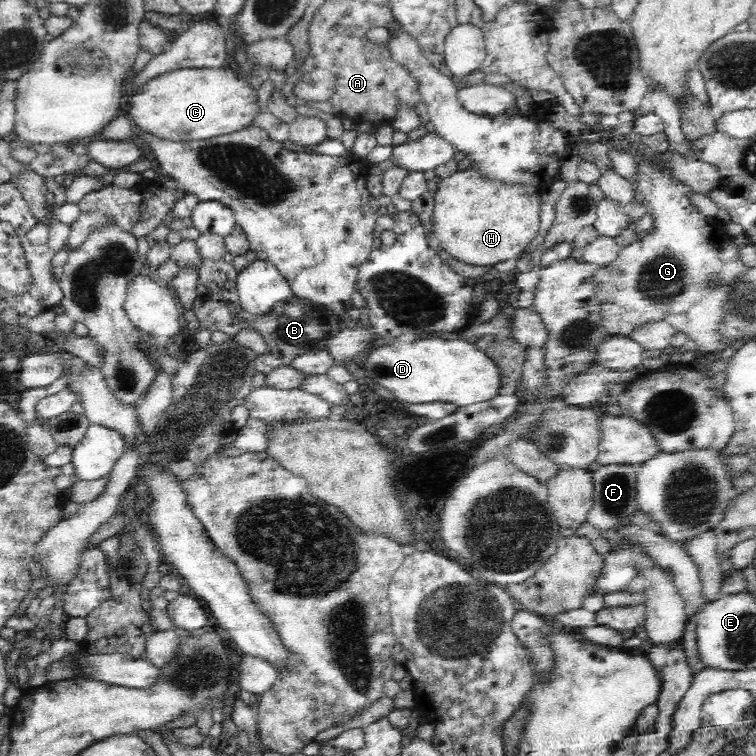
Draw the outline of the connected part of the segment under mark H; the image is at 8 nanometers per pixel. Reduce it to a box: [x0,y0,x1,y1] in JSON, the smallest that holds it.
[431,169,541,266]

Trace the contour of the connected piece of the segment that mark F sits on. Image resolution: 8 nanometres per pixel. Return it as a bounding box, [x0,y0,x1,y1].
[587,464,640,530]

